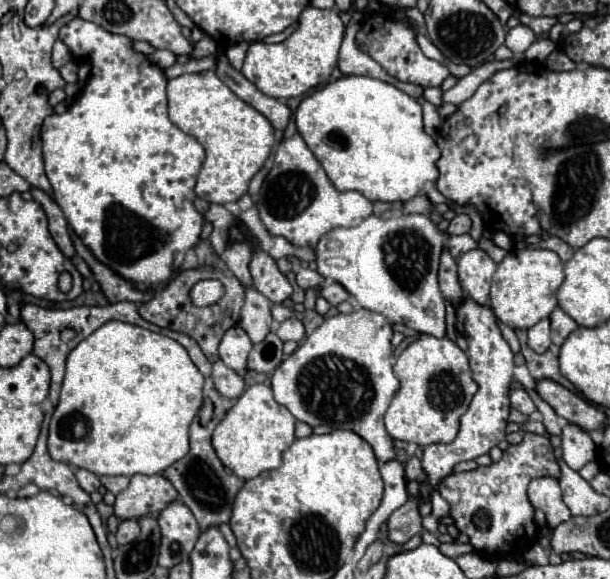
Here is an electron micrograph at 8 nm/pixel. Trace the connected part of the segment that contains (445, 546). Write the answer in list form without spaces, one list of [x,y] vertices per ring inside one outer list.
[[[442,543],[440,550],[444,556],[450,556],[450,558],[458,558],[462,554],[466,554],[473,551],[472,545],[469,543],[457,544],[457,543]]]

